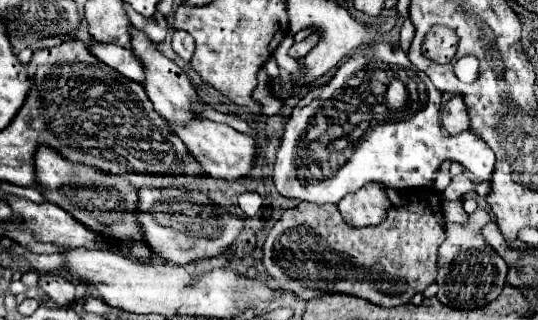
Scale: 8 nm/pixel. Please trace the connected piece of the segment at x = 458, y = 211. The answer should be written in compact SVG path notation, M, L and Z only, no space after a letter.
M446 200L442 204L442 214L444 214L444 222L466 222L468 220L468 214L462 210L462 202L456 200L456 202L450 202Z

